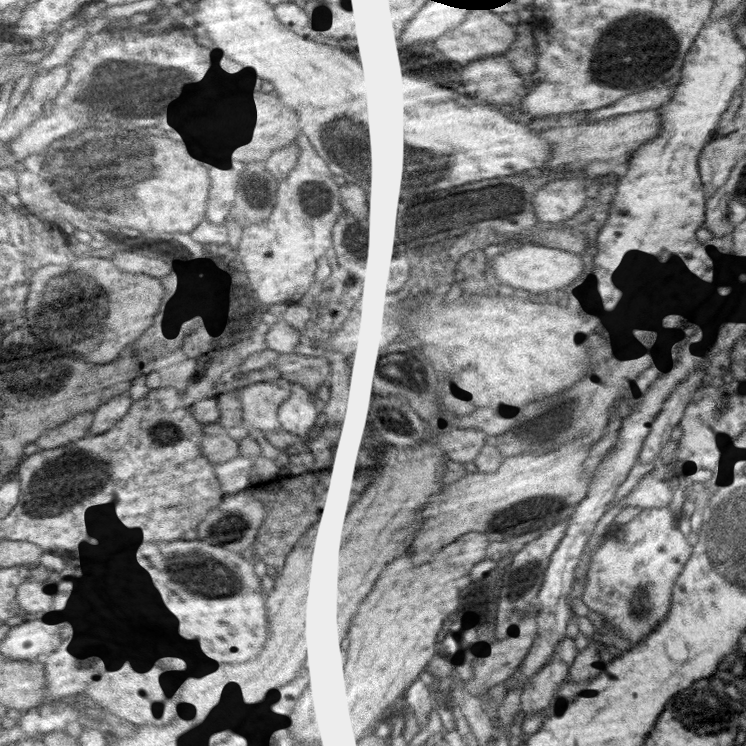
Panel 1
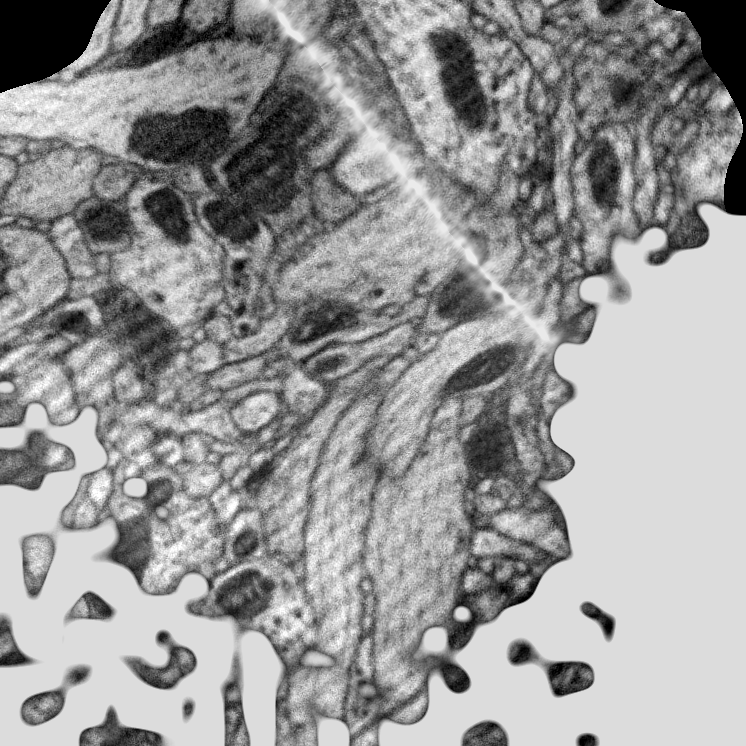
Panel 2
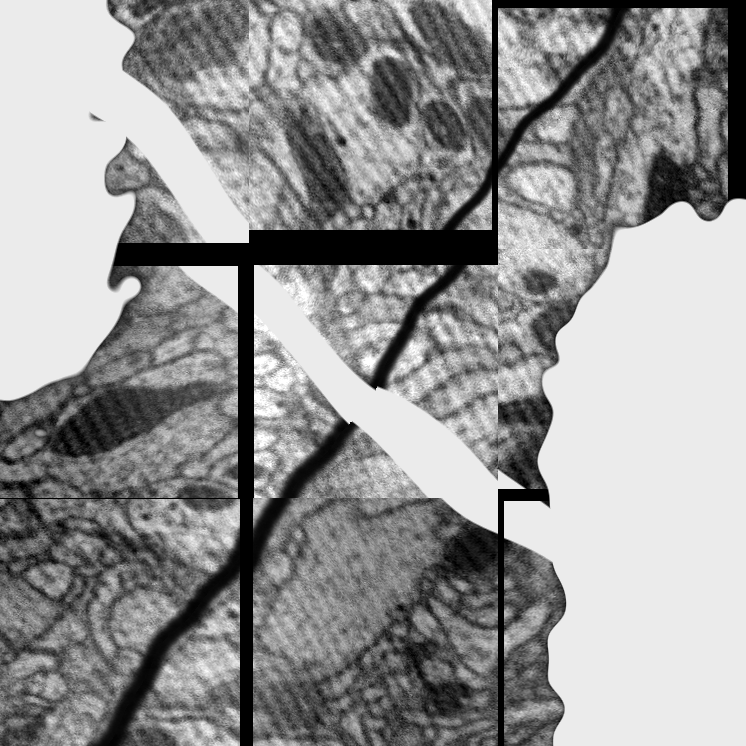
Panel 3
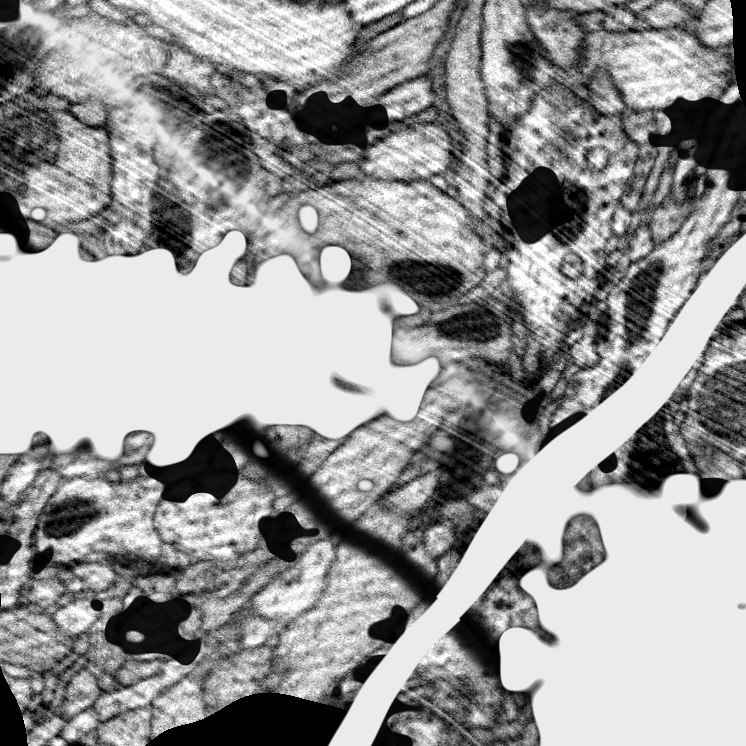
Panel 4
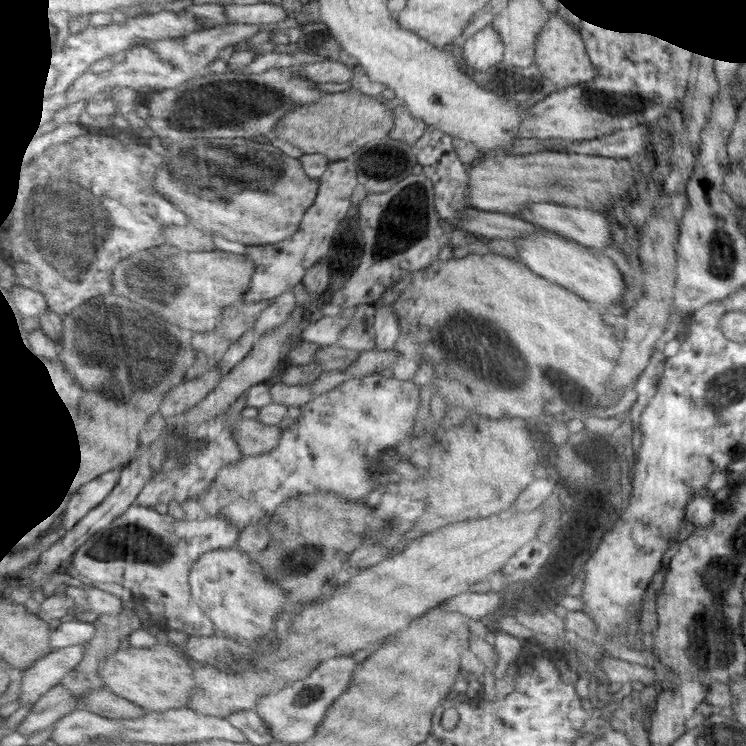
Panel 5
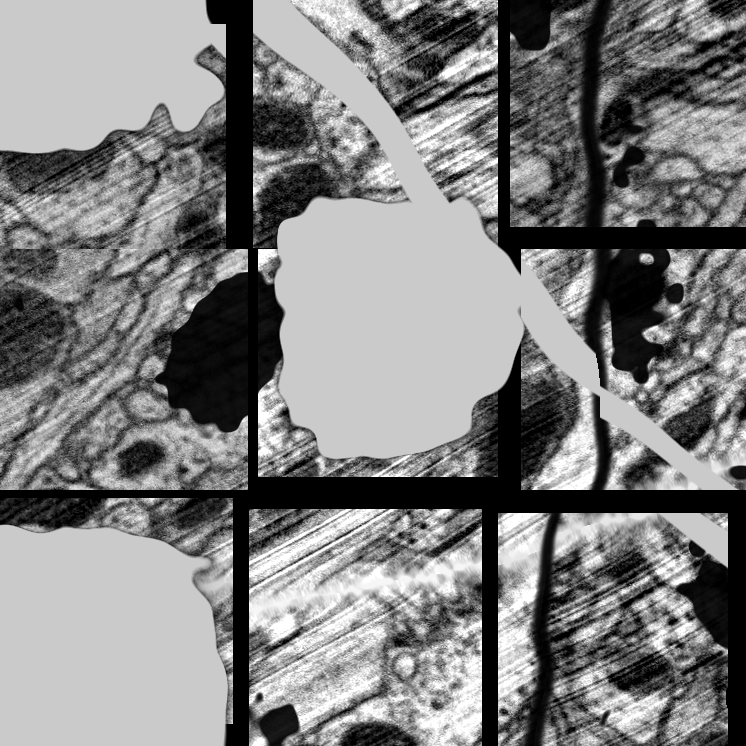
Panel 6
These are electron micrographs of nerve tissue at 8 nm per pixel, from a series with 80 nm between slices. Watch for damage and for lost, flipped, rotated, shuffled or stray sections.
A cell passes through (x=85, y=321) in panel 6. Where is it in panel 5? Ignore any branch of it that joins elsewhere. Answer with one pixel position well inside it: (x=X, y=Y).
(x=239, y=320)

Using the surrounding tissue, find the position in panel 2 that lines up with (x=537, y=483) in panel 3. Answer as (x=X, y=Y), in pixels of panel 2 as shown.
(x=504, y=420)

